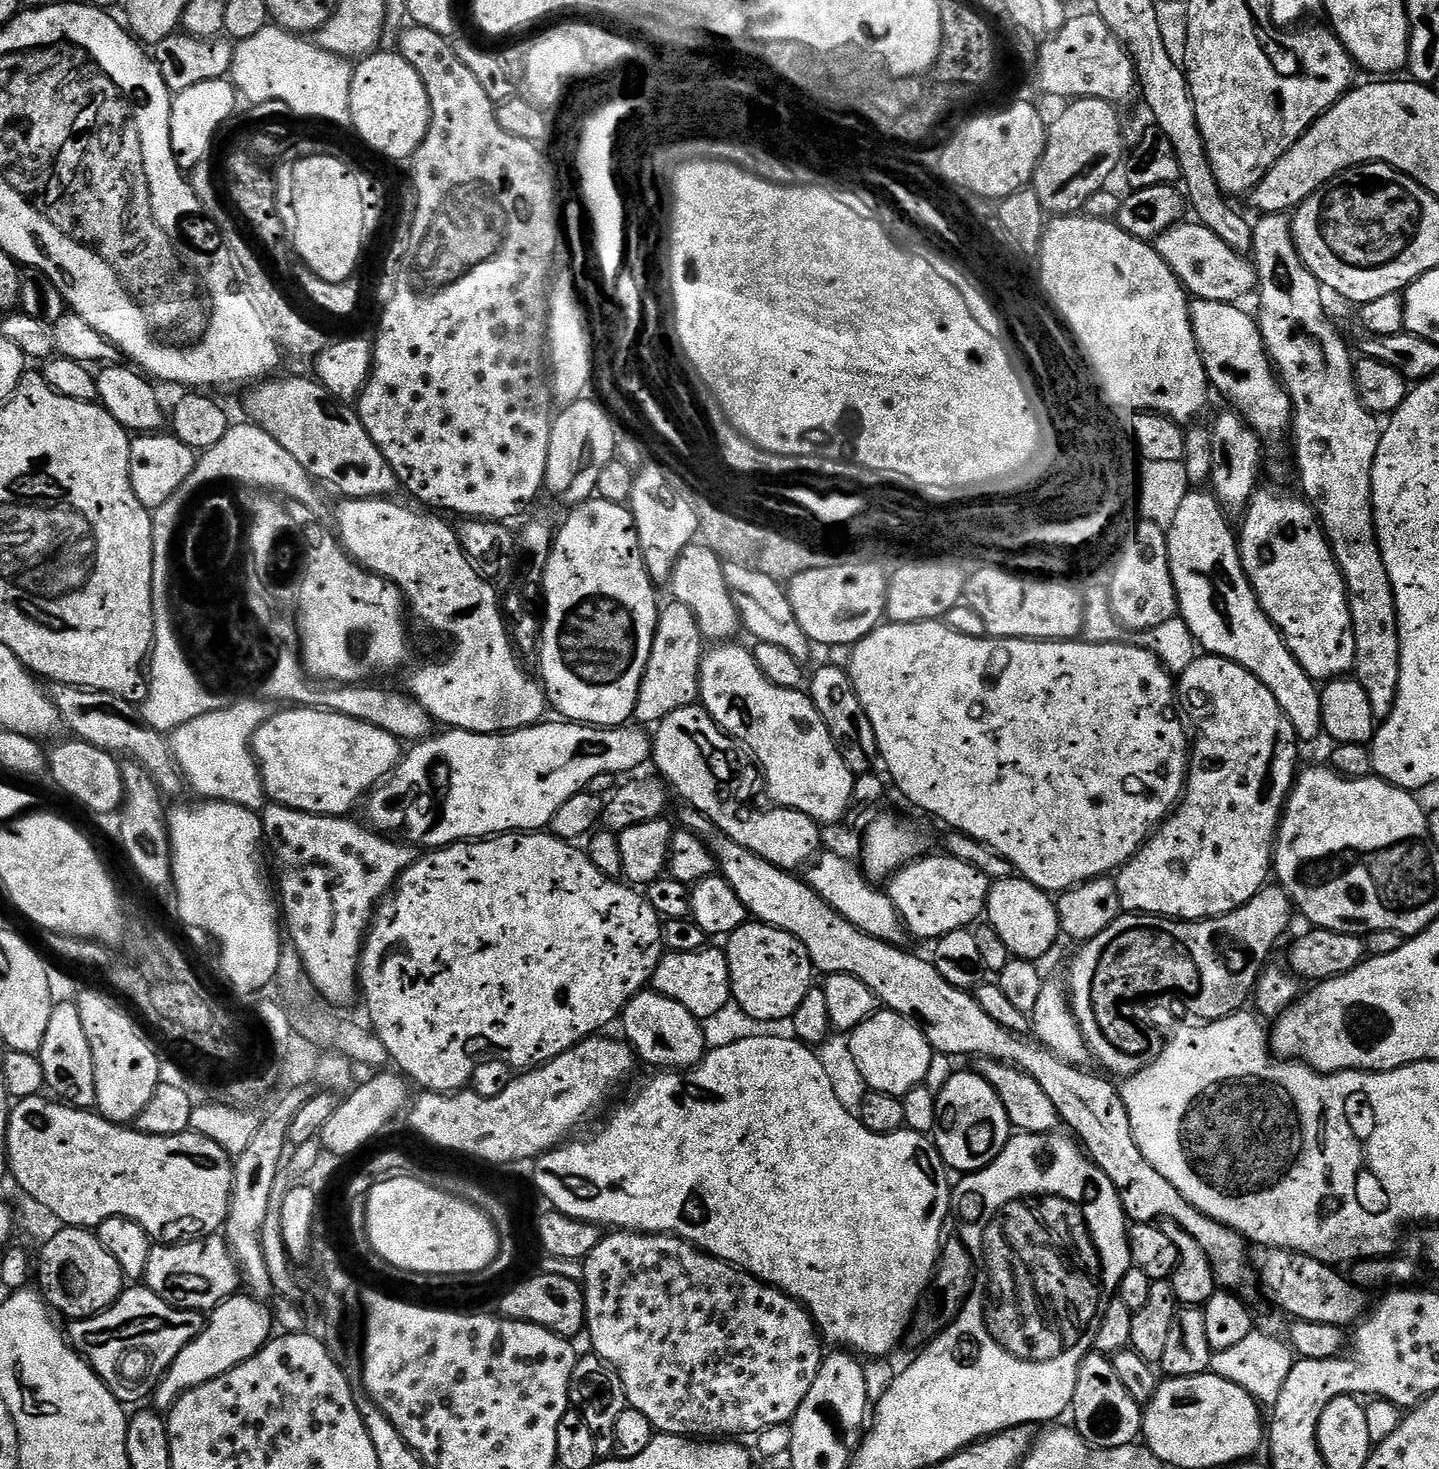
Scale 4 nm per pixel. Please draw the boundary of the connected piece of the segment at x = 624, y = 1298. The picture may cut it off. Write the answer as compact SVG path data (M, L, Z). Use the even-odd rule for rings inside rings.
M613 1231L601 1238L598 1246L594 1246L594 1250L590 1250L590 1254L584 1257L583 1263L584 1314L586 1336L592 1339L591 1351L616 1369L616 1373L622 1378L628 1407L646 1414L646 1418L650 1418L657 1433L693 1438L744 1438L740 1436L748 1436L751 1432L751 1436L759 1434L779 1424L787 1425L798 1410L798 1406L802 1406L802 1398L806 1398L810 1386L814 1386L814 1378L818 1378L822 1359L822 1351L820 1352L822 1337L811 1312L800 1301L787 1296L779 1288L772 1288L761 1280L755 1280L750 1273L742 1272L725 1260L719 1260L717 1256L700 1251L678 1236L667 1234Z

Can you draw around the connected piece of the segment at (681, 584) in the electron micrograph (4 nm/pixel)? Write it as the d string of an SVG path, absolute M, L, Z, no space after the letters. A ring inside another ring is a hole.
M693 542L678 558L672 571L670 589L677 601L683 602L696 616L704 636L712 642L732 642L742 632L740 612L732 591L726 586L724 577L724 564L721 557L717 556L707 544Z

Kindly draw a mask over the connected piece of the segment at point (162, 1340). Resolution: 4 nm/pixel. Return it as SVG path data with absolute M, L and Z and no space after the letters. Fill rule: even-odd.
M128 1286L106 1311L82 1320L72 1320L69 1328L66 1328L66 1336L72 1347L87 1360L89 1366L100 1377L100 1381L108 1387L116 1399L125 1406L131 1406L153 1395L156 1385L164 1377L174 1358L178 1358L182 1346L198 1338L205 1323L206 1316L203 1311L192 1312L190 1309L176 1308L147 1286Z

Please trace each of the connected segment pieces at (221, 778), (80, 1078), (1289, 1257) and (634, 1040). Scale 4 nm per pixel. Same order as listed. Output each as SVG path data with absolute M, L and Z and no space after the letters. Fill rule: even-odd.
M245 698L237 700L231 708L207 712L173 730L170 733L172 757L176 759L176 766L187 787L193 788L200 795L197 797L204 800L225 800L243 808L263 809L266 804L266 793L260 777L260 767L256 765L256 755L252 753L252 739L256 731L268 721L269 715L270 709L260 698Z
M75 1002L53 1003L50 1022L38 1053L42 1062L42 1074L47 1091L59 1098L70 1108L92 1110L96 1108L96 1087L94 1086L94 1054L82 1026L82 1014Z
M1270 1248L1263 1253L1260 1260L1260 1272L1258 1268L1258 1284L1264 1287L1264 1292L1285 1312L1292 1316L1293 1321L1305 1320L1306 1322L1318 1322L1319 1324L1339 1324L1352 1326L1365 1315L1365 1293L1352 1283L1351 1279L1339 1276L1337 1269L1331 1264L1324 1264L1320 1260L1310 1258L1301 1252L1290 1252L1287 1248Z
M641 990L628 1001L618 1017L624 1027L623 1039L641 1061L653 1064L656 1070L687 1070L696 1067L703 1058L704 1032L701 1021L686 1006L678 1006L670 998L651 990Z

